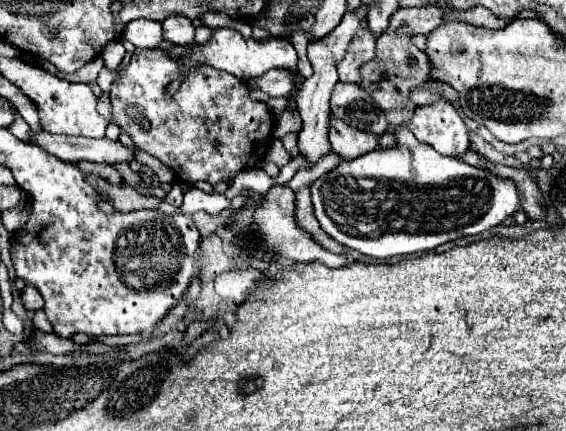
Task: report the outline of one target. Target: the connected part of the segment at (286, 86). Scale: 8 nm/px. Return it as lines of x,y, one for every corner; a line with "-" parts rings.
272,69
272,71
268,71
266,75
262,75
258,79
246,81
246,85
250,89
264,91
270,97
284,97
294,87
294,75
290,71
284,71
284,69

